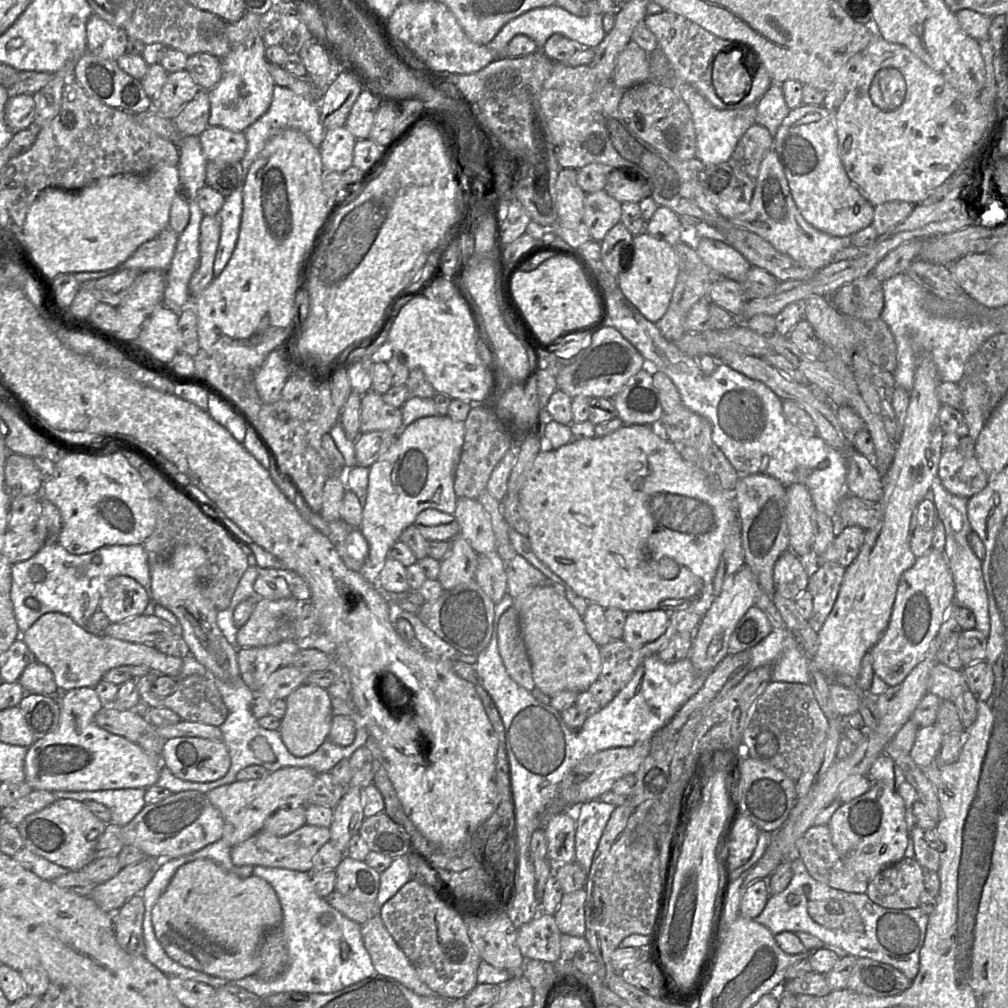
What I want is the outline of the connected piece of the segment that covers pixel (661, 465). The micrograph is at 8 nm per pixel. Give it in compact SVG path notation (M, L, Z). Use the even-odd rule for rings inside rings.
M624 425L604 437L571 440L558 449L540 451L519 492L519 502L522 516L528 524L527 538L537 558L589 604L598 604L604 609L617 608L626 614L652 610L684 610L698 602L704 593L713 594L713 579L726 538L738 518L734 491L726 490L714 475L707 475L701 468L685 461L674 445L662 435L657 425ZM668 559L673 560L678 567L678 573L673 578L665 578L660 573L660 569L666 567Z

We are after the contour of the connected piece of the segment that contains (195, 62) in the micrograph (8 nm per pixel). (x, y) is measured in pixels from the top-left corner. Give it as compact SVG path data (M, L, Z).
M205 52L194 54L188 56L185 70L201 89L209 90L221 79L221 58Z

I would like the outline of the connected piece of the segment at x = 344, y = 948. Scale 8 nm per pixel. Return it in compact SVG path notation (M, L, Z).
M224 839L179 858L162 860L148 885L143 889L145 912L143 918L143 935L145 943L144 957L167 976L176 976L207 984L214 989L225 985L241 987L259 998L282 992L304 992L329 994L340 991L366 978L378 975L371 957L365 948L361 934L361 925L342 915L319 896L312 882L312 873L299 872L285 868L255 866L251 875L266 880L275 890L282 909L282 930L288 946L288 966L277 978L264 980L251 975L238 980L227 980L182 966L172 960L156 939L152 925L152 910L159 897L166 890L171 879L180 866L197 859L209 859L226 871L235 873L231 860L232 846Z

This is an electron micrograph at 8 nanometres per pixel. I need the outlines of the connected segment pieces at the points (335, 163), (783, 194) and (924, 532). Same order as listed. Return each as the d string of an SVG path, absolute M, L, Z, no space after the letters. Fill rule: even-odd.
M345 126L328 128L320 146L325 171L343 173L353 166L353 151L356 138Z
M774 148L761 161L749 209L729 221L736 227L759 235L779 252L815 271L829 265L838 251L851 244L850 238L831 236L814 228L803 218L792 198L783 166Z
M930 490L915 508L909 526L909 545L915 557L932 549L934 527L937 522L934 497Z

